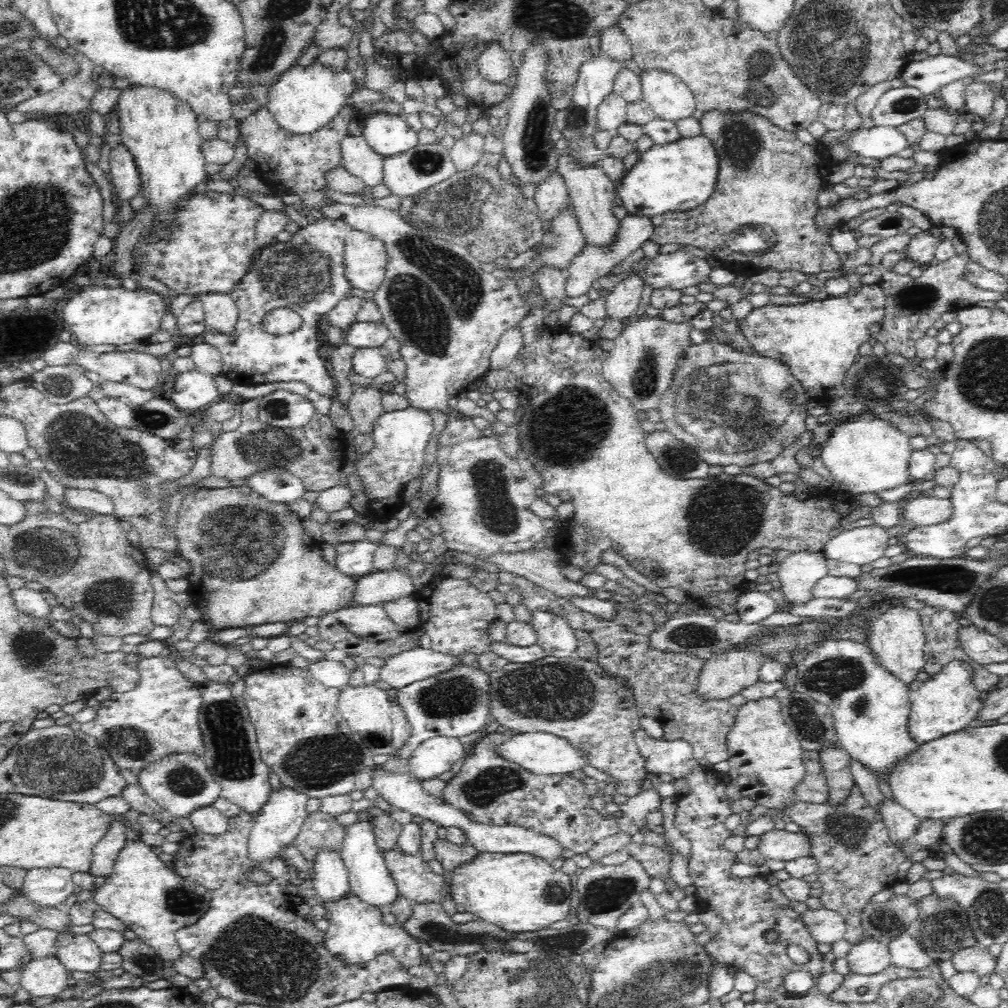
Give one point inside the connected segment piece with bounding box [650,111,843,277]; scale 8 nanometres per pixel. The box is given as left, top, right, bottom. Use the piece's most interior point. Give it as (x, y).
(762, 216)

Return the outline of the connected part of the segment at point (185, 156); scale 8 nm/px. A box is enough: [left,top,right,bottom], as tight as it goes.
[114,84,205,209]

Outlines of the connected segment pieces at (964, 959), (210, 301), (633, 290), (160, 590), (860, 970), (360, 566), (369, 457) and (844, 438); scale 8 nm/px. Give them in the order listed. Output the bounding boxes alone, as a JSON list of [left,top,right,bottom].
[[951,944,997,976],[196,294,239,337],[605,273,645,322],[149,569,181,627],[845,936,891,976],[335,541,378,577],[355,407,434,527],[821,411,913,497]]

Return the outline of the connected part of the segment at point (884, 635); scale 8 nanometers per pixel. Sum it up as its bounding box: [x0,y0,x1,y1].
[867,605,926,689]

